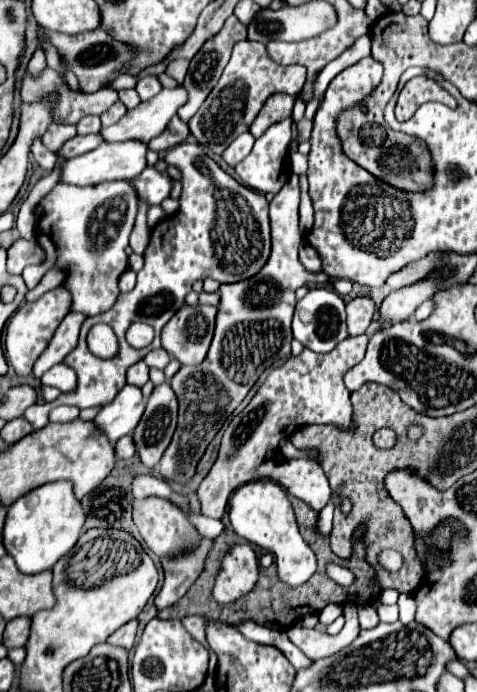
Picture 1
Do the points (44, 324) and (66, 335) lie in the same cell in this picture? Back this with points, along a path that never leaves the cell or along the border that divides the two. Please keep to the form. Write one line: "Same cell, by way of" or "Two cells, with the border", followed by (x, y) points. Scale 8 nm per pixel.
Two cells, with the border (31, 378), (32, 369), (36, 364), (37, 358), (48, 347), (59, 324), (65, 319), (65, 316), (68, 316), (70, 311)

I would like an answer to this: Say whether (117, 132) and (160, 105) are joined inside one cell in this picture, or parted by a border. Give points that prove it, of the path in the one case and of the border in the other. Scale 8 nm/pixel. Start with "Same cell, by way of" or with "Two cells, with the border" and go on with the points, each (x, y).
Same cell, by way of (138, 119)

